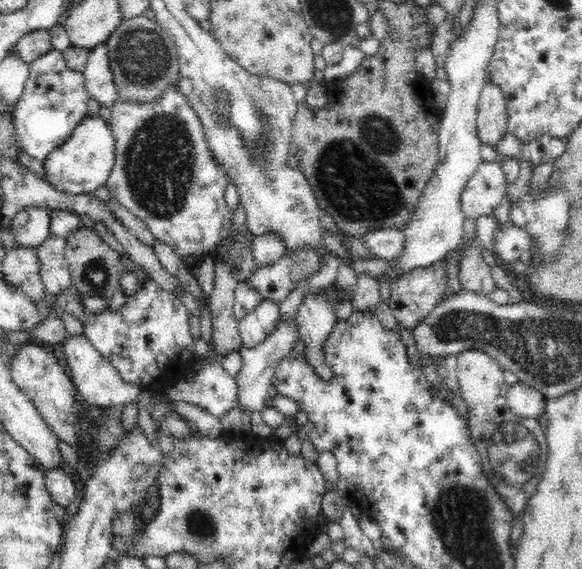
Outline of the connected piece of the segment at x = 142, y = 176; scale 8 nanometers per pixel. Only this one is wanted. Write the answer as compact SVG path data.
M177 82L151 104L118 98L111 107L109 124L116 143L115 164L106 187L113 199L143 221L154 238L172 247L178 256L201 259L213 253L219 242L230 237L231 213L225 198L228 176L214 160L204 126L188 98L178 90Z

